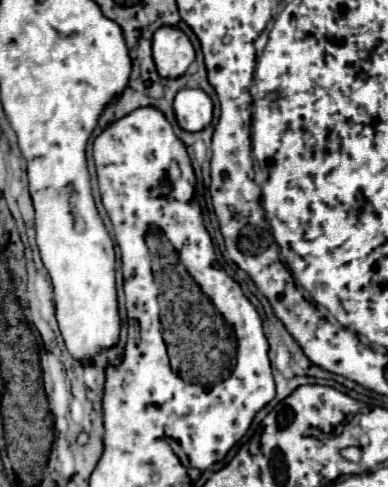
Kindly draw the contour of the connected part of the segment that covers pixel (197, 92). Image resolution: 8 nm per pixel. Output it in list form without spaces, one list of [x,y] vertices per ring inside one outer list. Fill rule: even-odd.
[[[182,89],[174,99],[178,125],[184,131],[202,131],[212,121],[212,99],[202,89]]]

